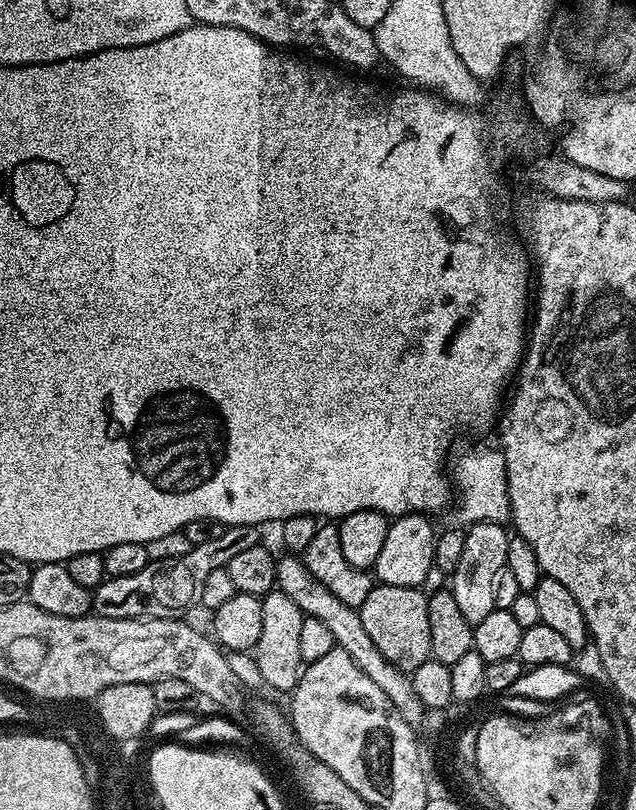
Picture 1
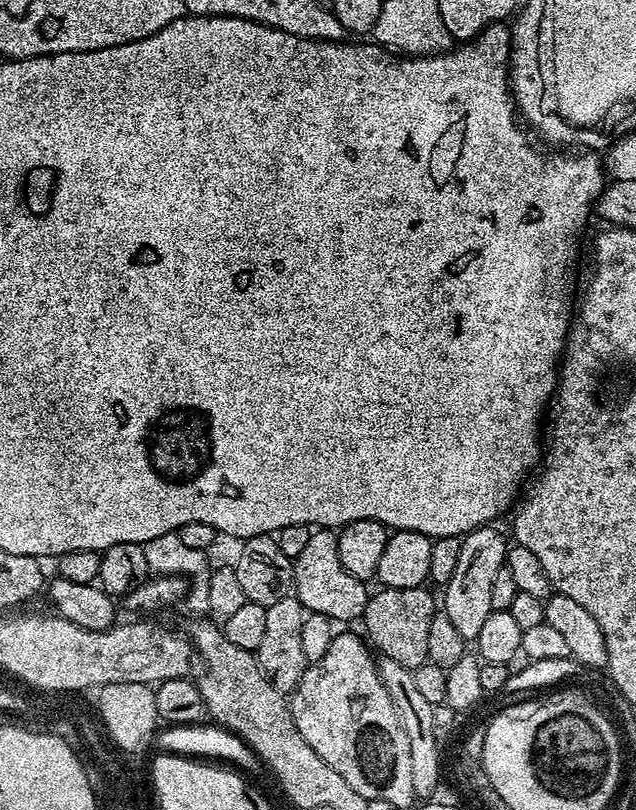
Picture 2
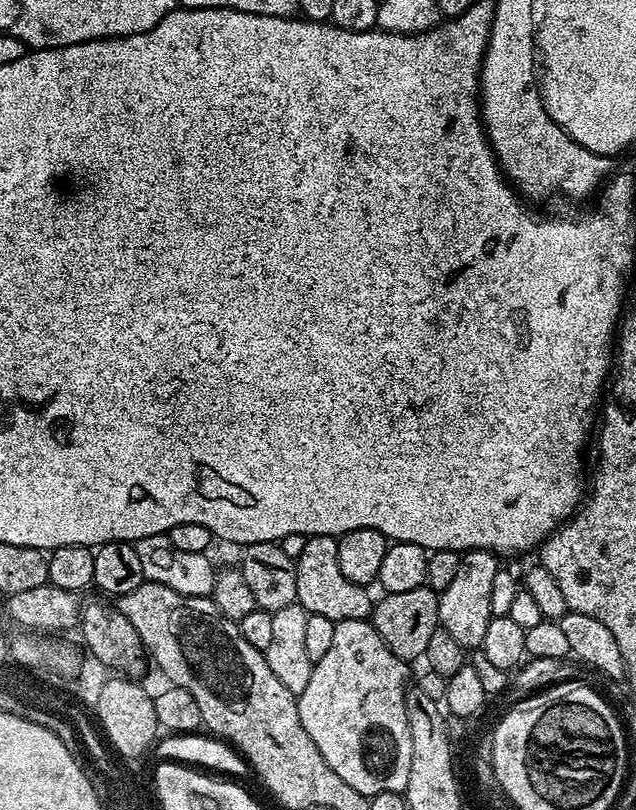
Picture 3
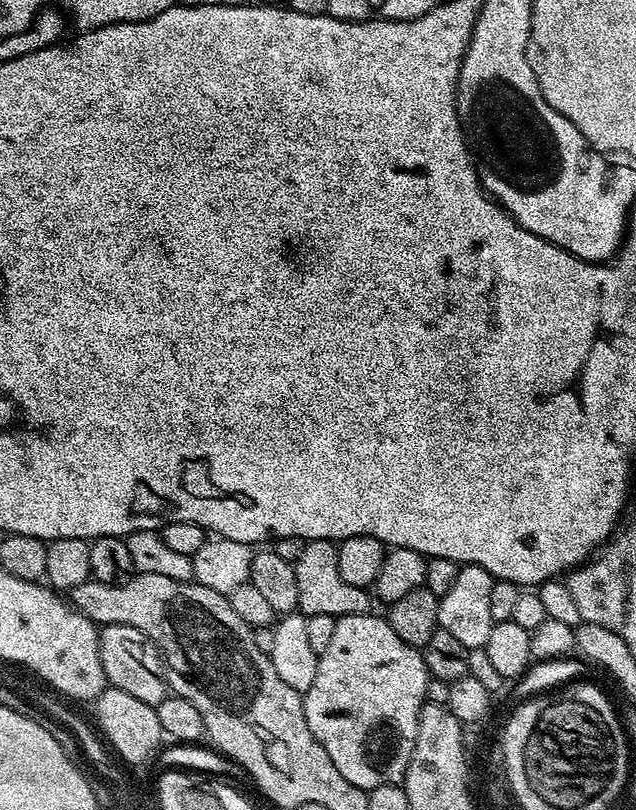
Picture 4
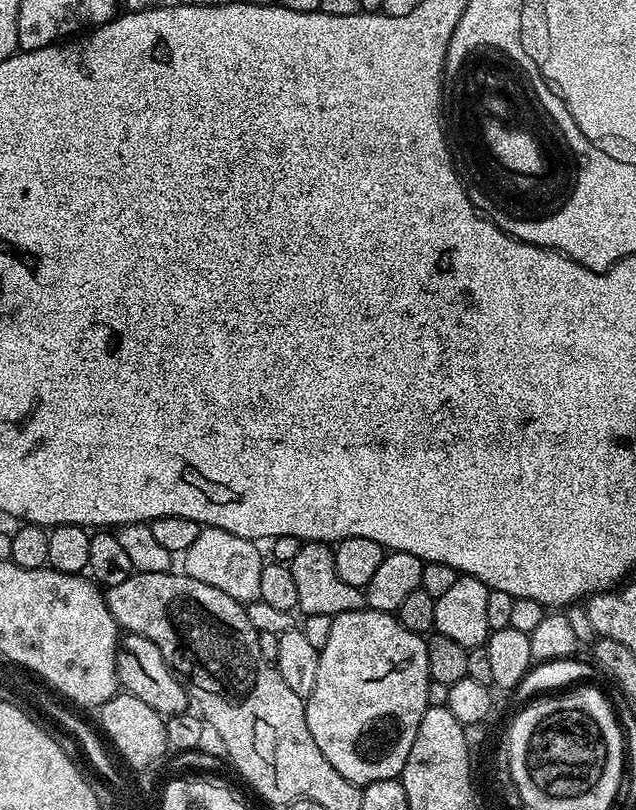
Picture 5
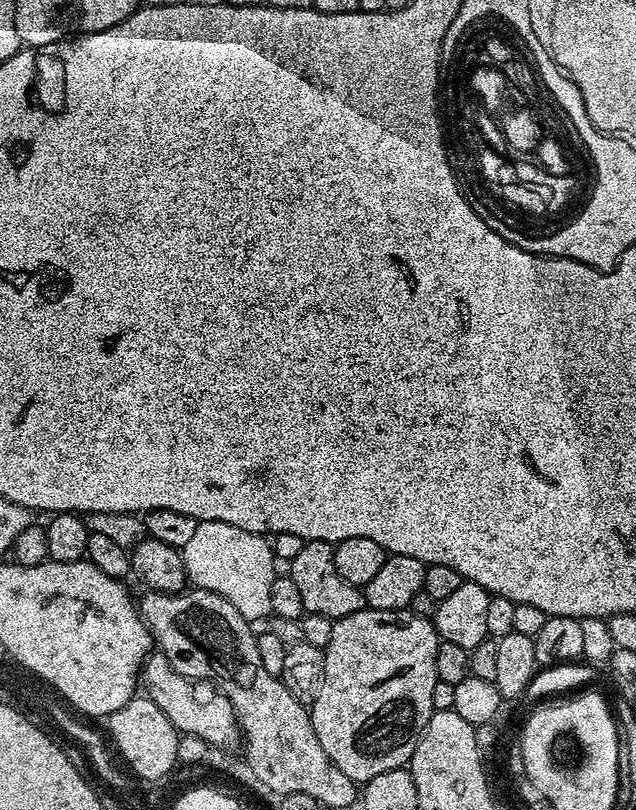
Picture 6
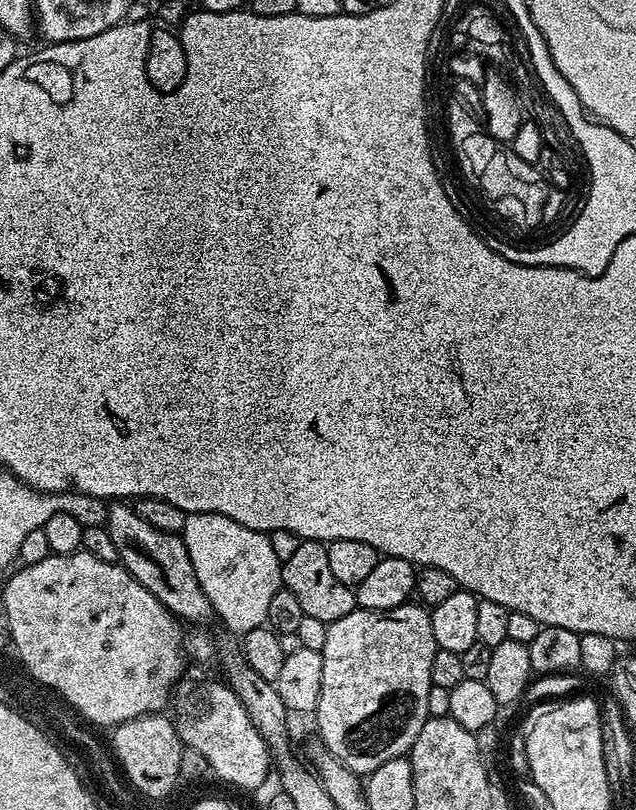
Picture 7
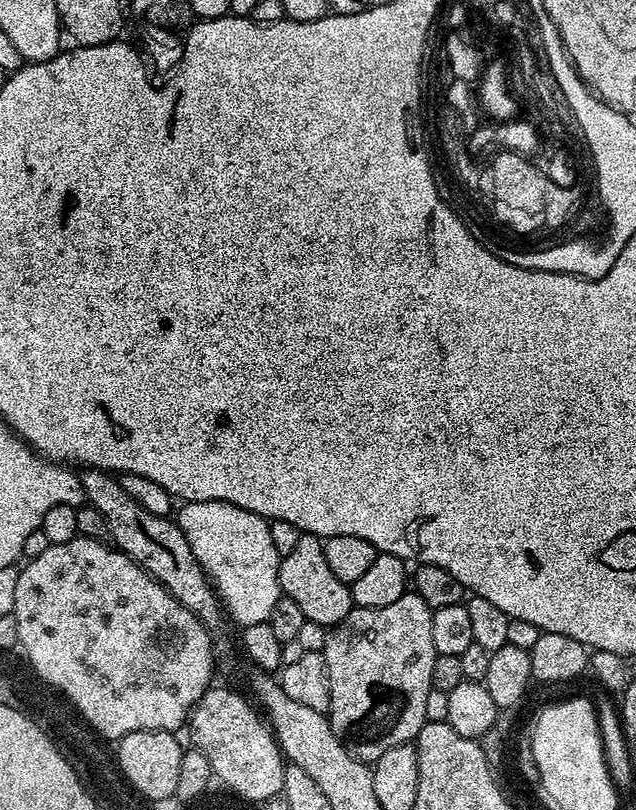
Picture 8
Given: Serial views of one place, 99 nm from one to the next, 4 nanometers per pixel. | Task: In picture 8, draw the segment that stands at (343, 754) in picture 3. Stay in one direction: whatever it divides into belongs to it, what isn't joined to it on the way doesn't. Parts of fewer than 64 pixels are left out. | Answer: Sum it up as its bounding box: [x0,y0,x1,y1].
[324,590,437,762]

